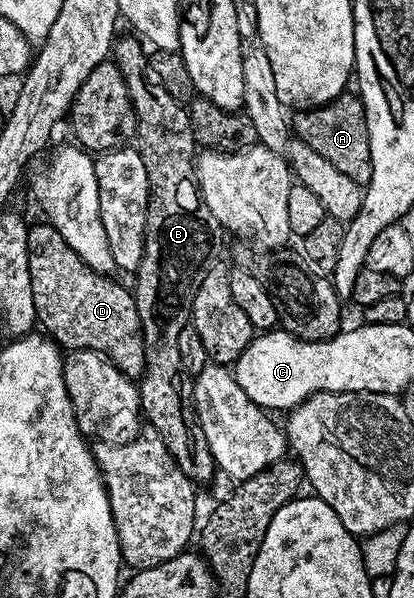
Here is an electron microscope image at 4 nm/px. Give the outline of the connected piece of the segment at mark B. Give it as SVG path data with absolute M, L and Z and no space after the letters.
M120 37L114 43L113 61L125 80L139 119L137 149L145 164L145 176L149 176L143 255L133 285L145 344L145 372L137 382L139 408L146 425L148 422L148 427L169 448L177 468L185 472L192 484L200 484L217 474L217 467L213 452L209 452L209 440L205 440L195 415L193 382L183 370L177 336L191 322L197 288L201 288L205 272L216 261L215 246L222 244L225 231L204 204L195 181L197 143L188 107L165 92L151 70L144 43L138 37L130 37Z

